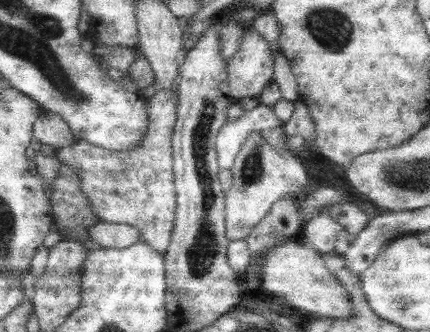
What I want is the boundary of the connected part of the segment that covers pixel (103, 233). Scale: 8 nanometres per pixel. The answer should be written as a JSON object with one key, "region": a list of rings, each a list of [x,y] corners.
{"region":[[[100,221],[87,230],[89,238],[96,240],[100,247],[128,248],[137,242],[144,242],[139,230],[130,225]]]}

